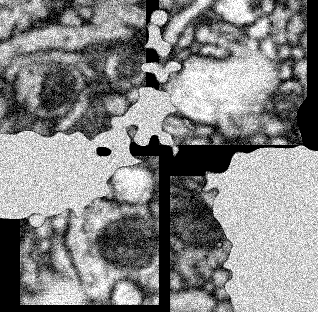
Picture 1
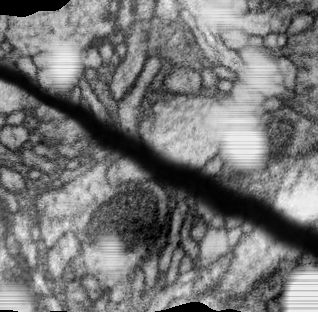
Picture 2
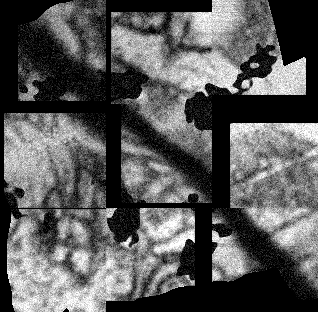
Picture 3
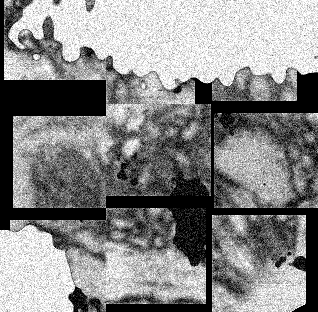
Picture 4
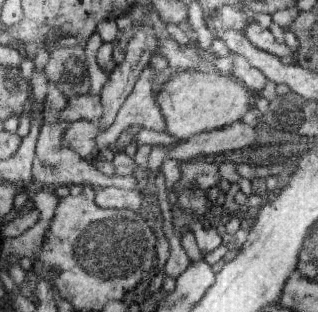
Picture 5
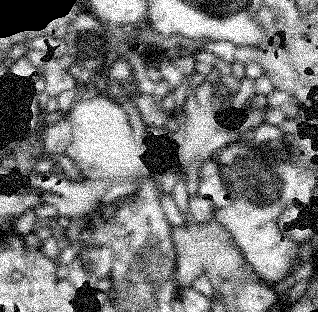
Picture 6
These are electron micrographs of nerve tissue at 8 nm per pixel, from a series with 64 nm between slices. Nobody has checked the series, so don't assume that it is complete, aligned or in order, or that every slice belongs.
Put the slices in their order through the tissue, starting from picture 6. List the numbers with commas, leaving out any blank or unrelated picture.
6, 2, 5, 4, 3, 1

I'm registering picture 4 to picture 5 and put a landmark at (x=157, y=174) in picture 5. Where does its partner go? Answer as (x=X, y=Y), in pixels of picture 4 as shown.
(x=166, y=135)

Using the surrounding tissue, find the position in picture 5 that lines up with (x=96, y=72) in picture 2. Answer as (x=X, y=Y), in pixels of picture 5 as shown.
(x=110, y=43)

